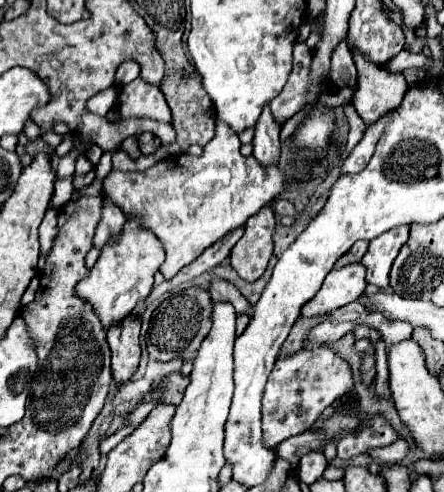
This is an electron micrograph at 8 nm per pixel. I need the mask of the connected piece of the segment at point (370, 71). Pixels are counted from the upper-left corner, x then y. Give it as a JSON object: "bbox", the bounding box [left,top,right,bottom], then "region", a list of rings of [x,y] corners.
{"bbox":[351,49,407,125],"region":[[[351,49],[351,55],[359,71],[359,89],[355,91],[353,105],[361,119],[371,125],[371,121],[377,121],[401,103],[407,93],[407,83],[401,73],[379,69],[365,53]]]}

